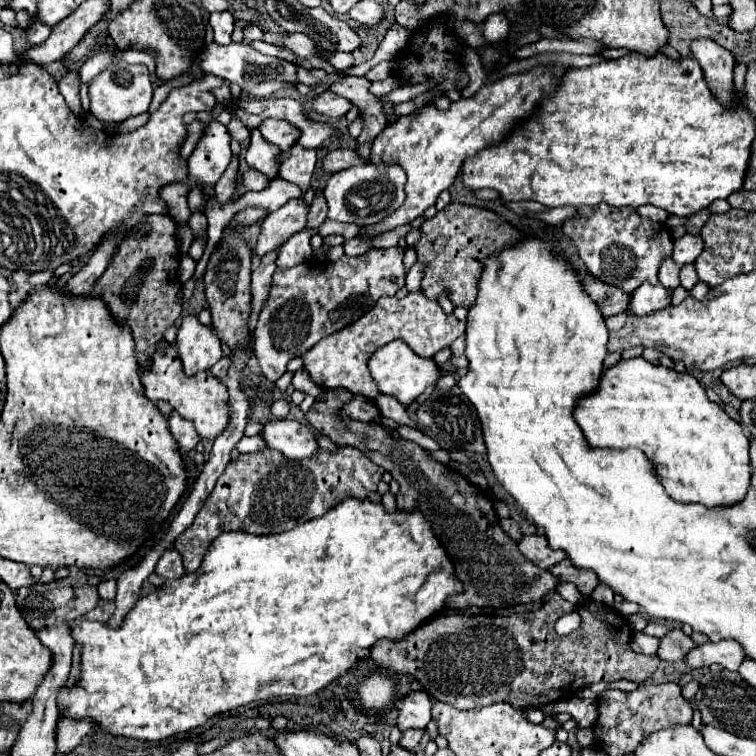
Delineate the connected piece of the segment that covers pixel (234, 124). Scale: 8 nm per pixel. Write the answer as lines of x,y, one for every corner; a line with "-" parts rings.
227,108
227,111
231,114
231,121
227,125
231,138
239,142
248,140
250,137
250,130
248,130
244,124
233,114
232,108

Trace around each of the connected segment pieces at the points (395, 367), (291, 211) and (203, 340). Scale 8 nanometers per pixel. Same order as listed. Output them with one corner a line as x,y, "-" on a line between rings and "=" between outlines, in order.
403,340
389,342
387,346
381,346
369,360
371,376
377,380
379,392
395,396
403,404
411,404
419,394
423,394
429,386
437,382
441,376
441,368
433,358
423,358
415,354
=
299,198
299,200
289,200
277,212
267,214
267,218
261,224
255,254
263,258
271,250
277,250
283,242
287,242
295,232
303,230
307,222
307,212
309,212
307,204
=
195,314
183,318
177,334
177,352
187,376
209,370
221,356
221,340
211,326
199,322

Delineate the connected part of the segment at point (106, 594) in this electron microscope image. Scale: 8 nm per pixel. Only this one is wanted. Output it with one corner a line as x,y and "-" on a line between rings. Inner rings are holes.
105,580
105,582
101,582
101,584
97,586
97,590
99,590
99,596
101,596
103,600
111,600
111,598
115,598
117,582
115,582
115,580

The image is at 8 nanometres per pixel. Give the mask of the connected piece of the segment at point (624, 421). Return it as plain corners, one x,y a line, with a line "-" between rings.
643,358
621,360
609,370
603,370
599,388
595,394
583,398
575,408
575,420
579,422
589,446
593,448
639,448
655,462
659,478
667,494
685,504
703,504
707,508
733,506
743,502
751,486
751,458
749,436
741,424
733,420
719,404
711,402
701,384
691,374
677,374
665,366
655,366

